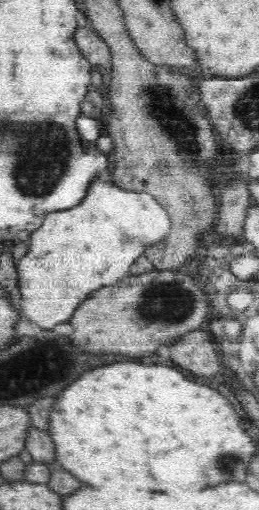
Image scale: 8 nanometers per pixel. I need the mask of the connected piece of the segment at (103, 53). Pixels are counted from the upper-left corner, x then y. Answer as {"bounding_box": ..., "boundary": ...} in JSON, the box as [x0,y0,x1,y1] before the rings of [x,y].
{"bounding_box":[74,21,111,75],"boundary":[[[83,21],[75,30],[74,42],[81,48],[81,53],[88,59],[90,67],[96,66],[106,75],[111,60],[111,50],[108,44],[98,37],[94,27]]]}

